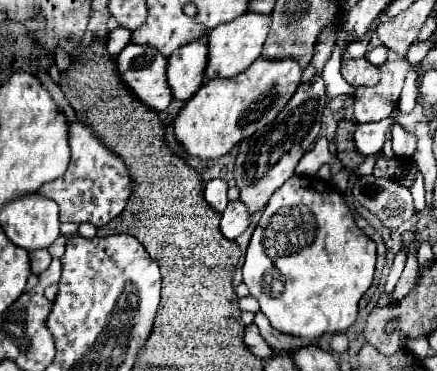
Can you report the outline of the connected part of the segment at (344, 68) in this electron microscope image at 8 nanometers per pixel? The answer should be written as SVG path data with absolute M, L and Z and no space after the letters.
M365 57L359 59L345 59L345 63L341 65L341 73L345 77L345 81L353 87L371 87L379 81L379 69L375 65L371 65Z

